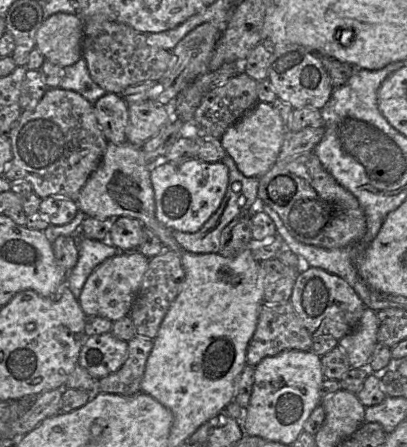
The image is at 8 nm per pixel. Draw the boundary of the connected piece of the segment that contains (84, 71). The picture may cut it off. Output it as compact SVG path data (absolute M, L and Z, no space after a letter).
M81 57L75 64L64 68L66 74L59 88L77 92L91 104L95 104L99 98L106 94L106 91L90 77L84 58Z

